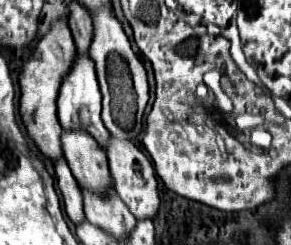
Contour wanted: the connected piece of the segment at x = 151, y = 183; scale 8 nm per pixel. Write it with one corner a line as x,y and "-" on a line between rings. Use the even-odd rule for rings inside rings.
109,136
109,142
105,146
105,154
109,160
109,172
115,190
121,194
121,200
127,204
127,208
133,212
135,218
153,218
159,210
159,194
157,194
157,180
155,170
151,168
151,162
145,158
139,148
129,140
119,140
115,136

